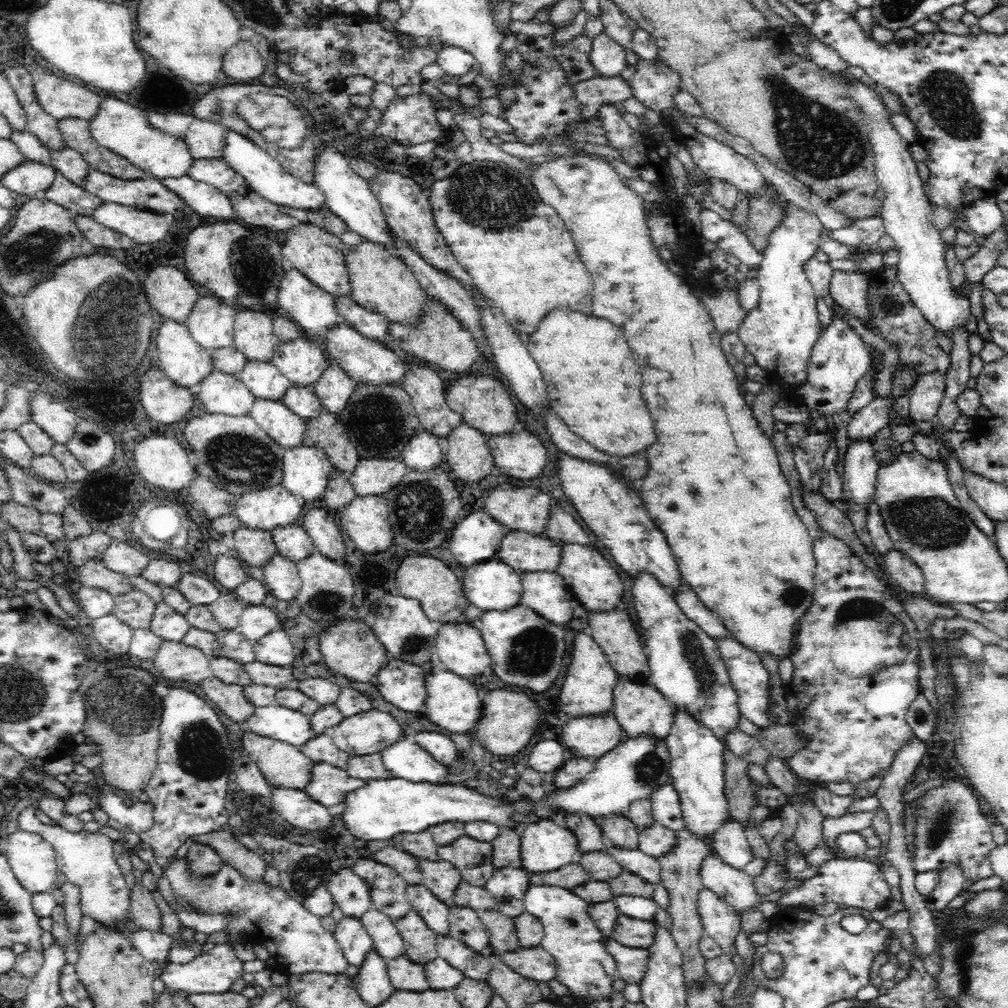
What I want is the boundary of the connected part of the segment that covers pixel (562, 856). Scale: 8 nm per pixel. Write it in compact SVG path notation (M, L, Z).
M538 819L519 833L521 868L526 872L552 872L566 864L578 863L576 835L561 820Z

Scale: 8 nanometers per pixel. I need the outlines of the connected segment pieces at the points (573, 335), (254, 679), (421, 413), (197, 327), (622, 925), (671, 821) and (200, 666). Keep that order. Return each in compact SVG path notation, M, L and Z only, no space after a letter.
M562 307L547 314L540 321L538 328L524 339L526 350L536 361L544 377L552 411L574 434L593 447L617 458L639 454L656 442L652 426L654 420L650 418L650 412L640 394L640 366L632 360L632 352L628 350L621 327L593 314L585 315Z
M256 660L245 664L244 668L250 675L251 684L271 686L276 690L296 688L297 680L294 680L292 665L272 666L271 664L264 664Z
M414 362L414 364L410 366L410 370L407 370L406 364L404 380L402 380L401 386L411 396L416 416L420 419L422 429L426 432L431 432L434 436L438 436L439 438L447 438L448 434L452 432L457 425L463 423L462 415L447 405L447 400L444 396L442 376L436 376L436 372L434 372L432 368L428 368L428 364Z
M202 296L193 304L184 322L191 337L208 349L234 345L234 320L237 308L214 296Z
M618 914L612 938L620 944L632 947L648 948L656 936L654 920L642 920L626 914Z
M671 784L654 788L650 800L653 817L658 824L674 831L685 828L679 793Z
M164 641L154 659L156 670L174 682L200 684L214 678L209 660L198 648L176 641Z

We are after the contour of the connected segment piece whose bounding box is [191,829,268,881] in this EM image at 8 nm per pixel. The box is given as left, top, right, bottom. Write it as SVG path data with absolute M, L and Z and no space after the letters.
M222 829L191 837L193 842L215 848L223 862L239 869L243 876L247 877L247 880L258 881L264 878L268 858L259 851L247 849L235 841L233 833L228 833Z

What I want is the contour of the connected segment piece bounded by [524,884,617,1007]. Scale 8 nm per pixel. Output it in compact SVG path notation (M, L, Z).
M530 884L525 892L525 911L536 916L543 924L541 947L556 960L556 980L568 988L569 999L584 1007L608 999L615 992L616 960L606 951L606 937L588 914L583 898L567 888L556 885Z

